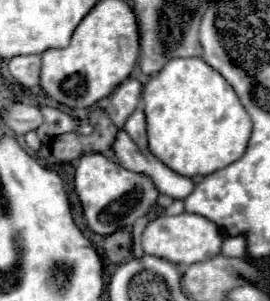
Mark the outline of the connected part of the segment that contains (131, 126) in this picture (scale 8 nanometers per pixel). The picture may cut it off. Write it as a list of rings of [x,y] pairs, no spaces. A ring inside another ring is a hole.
[[[136,108],[136,112],[126,120],[124,130],[140,148],[147,148],[146,118],[142,108]]]

